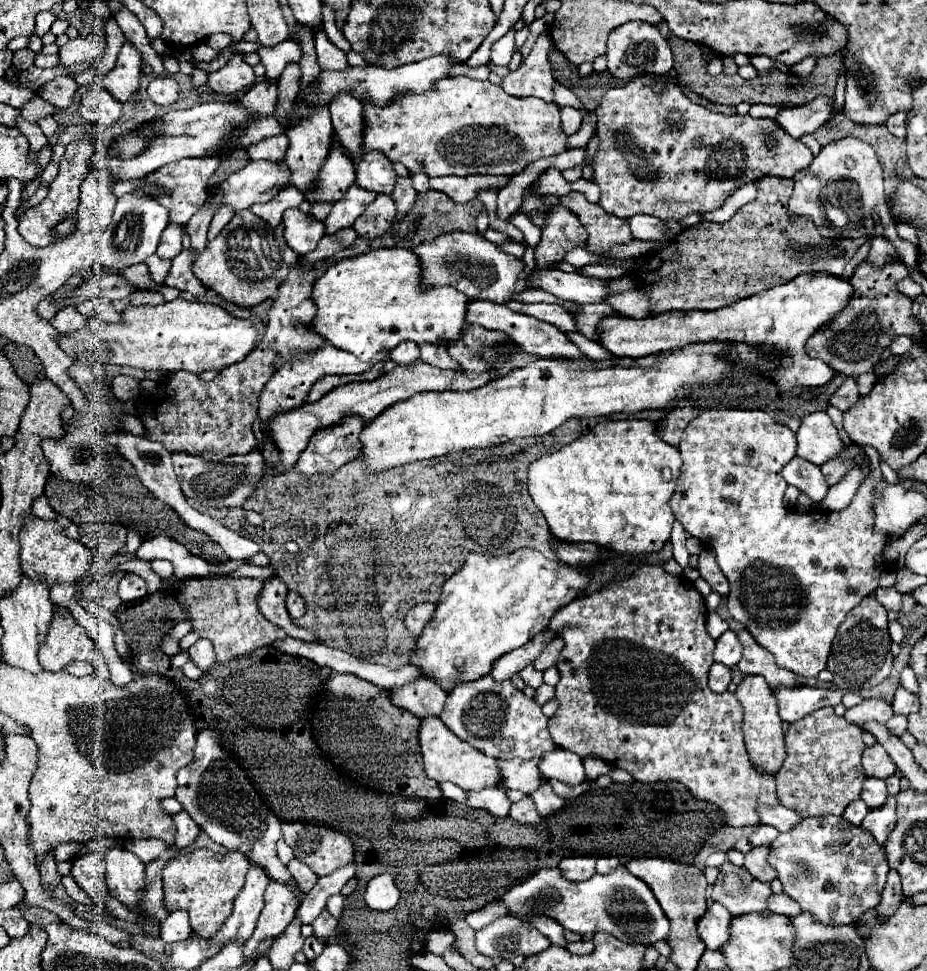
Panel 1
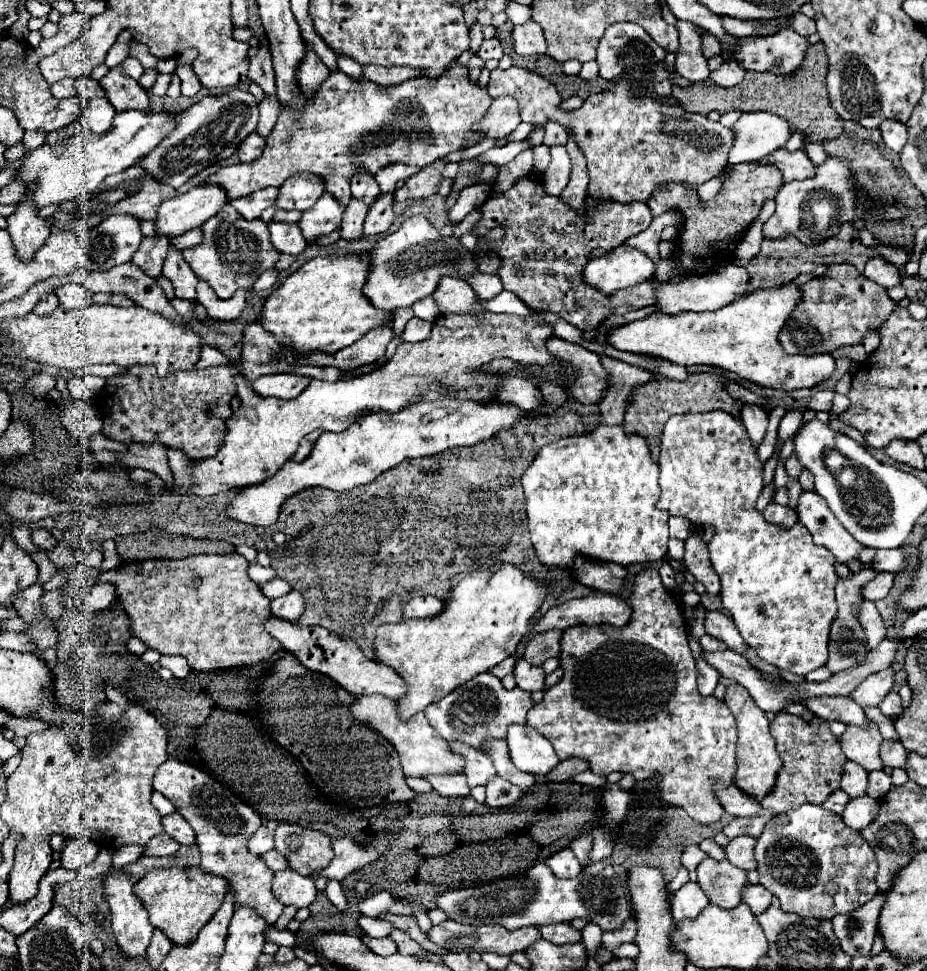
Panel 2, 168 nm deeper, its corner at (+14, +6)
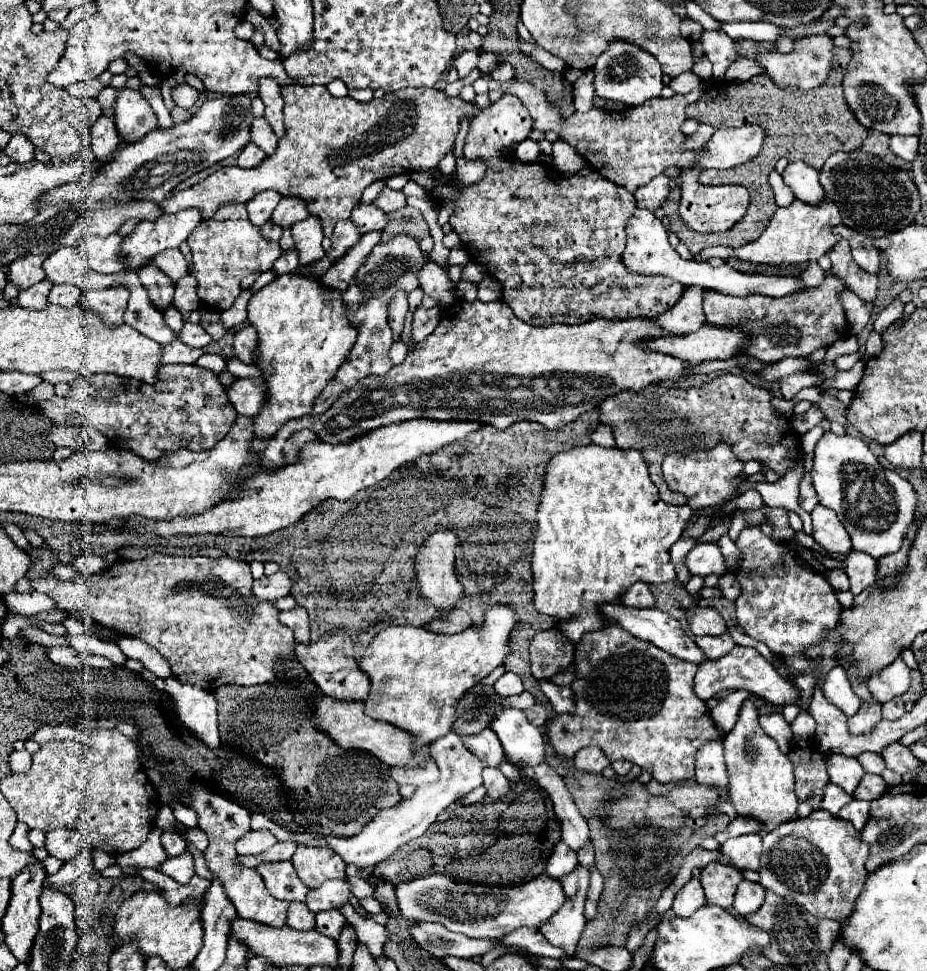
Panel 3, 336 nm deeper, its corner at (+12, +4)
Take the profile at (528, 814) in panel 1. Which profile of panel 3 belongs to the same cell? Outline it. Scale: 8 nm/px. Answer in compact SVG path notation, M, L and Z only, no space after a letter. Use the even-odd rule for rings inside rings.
M484 768L482 770L482 780L484 780L484 788L488 790L490 798L502 798L508 794L510 790L510 780L496 768Z

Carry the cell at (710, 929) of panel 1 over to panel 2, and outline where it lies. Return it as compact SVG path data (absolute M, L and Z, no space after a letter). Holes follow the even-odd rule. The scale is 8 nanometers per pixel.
M696 882L684 884L672 900L672 918L676 924L682 920L692 920L696 918L706 906L710 904L708 896L702 892L702 888Z

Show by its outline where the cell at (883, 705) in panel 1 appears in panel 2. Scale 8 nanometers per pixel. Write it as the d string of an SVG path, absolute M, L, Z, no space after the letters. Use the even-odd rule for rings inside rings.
M882 670L882 672L870 674L850 696L862 708L878 706L892 690L892 682L894 682L894 670Z

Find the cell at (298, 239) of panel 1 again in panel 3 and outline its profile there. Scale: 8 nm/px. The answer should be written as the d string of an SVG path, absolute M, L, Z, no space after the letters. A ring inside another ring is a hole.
M292 250L292 252L284 252L284 254L274 262L272 272L282 276L282 274L292 274L296 268L298 268L298 254L296 254L296 250Z

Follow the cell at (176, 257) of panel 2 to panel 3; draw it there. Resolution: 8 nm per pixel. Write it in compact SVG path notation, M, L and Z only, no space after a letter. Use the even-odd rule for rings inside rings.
M186 274L184 278L180 278L176 282L176 294L174 294L174 308L182 314L182 320L186 322L188 320L188 314L192 310L198 310L200 308L200 300L196 296L196 282L194 282L194 276Z

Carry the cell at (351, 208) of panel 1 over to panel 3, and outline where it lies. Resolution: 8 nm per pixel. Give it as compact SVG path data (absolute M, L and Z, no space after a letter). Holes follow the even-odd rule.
M308 216L306 220L298 222L292 226L292 236L296 242L296 252L300 258L300 264L312 264L316 260L324 258L324 248L322 248L322 224L318 218Z

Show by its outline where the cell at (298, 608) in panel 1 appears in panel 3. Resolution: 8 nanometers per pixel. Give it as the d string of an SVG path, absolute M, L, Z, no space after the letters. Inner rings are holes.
M296 606L294 610L288 612L280 612L280 622L284 626L288 626L294 632L296 642L306 644L310 642L310 628L308 628L308 612L300 606Z

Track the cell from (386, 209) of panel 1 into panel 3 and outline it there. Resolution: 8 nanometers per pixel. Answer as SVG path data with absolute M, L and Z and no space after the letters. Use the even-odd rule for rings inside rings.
M352 220L338 222L334 228L334 234L332 234L332 248L330 248L330 252L326 252L330 262L340 260L344 256L344 252L348 252L358 242L358 236L360 236L360 232Z

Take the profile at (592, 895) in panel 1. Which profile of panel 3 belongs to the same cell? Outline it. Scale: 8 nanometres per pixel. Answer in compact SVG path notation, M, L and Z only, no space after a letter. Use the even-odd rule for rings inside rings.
M432 874L398 882L394 888L402 918L412 922L438 922L450 932L458 932L468 938L488 940L502 938L522 926L538 928L552 914L556 914L566 900L562 884L548 876L534 878L520 886L486 886L456 882L446 874Z

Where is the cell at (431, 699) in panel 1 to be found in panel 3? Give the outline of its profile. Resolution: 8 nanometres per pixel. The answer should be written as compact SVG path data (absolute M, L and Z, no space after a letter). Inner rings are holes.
M336 630L336 632L324 636L322 640L314 642L314 644L296 644L296 656L298 656L298 662L310 674L310 678L318 684L318 688L326 696L330 696L334 700L342 700L342 702L366 700L366 696L370 692L370 680L358 668L358 662L354 660L352 638L346 632Z

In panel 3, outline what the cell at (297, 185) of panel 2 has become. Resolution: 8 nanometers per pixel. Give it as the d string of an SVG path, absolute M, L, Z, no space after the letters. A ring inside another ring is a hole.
M284 196L276 210L272 212L272 222L280 228L290 228L292 224L308 218L310 214L306 212L306 204L300 198L294 196Z

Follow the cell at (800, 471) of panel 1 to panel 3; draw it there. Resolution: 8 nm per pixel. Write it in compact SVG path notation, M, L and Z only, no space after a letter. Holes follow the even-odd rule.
M818 504L812 512L812 524L814 524L814 540L826 552L844 556L852 550L848 532L844 530L836 512L830 512L830 508L824 508Z

